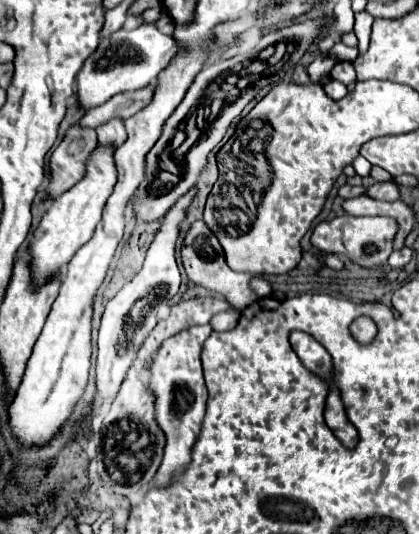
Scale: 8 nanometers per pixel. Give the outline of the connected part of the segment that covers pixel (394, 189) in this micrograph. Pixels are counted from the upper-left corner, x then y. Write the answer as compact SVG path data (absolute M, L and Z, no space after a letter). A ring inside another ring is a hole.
M394 180L390 182L382 182L382 184L372 184L366 194L374 200L384 200L384 202L396 202L400 198L398 194L398 186L394 184Z

